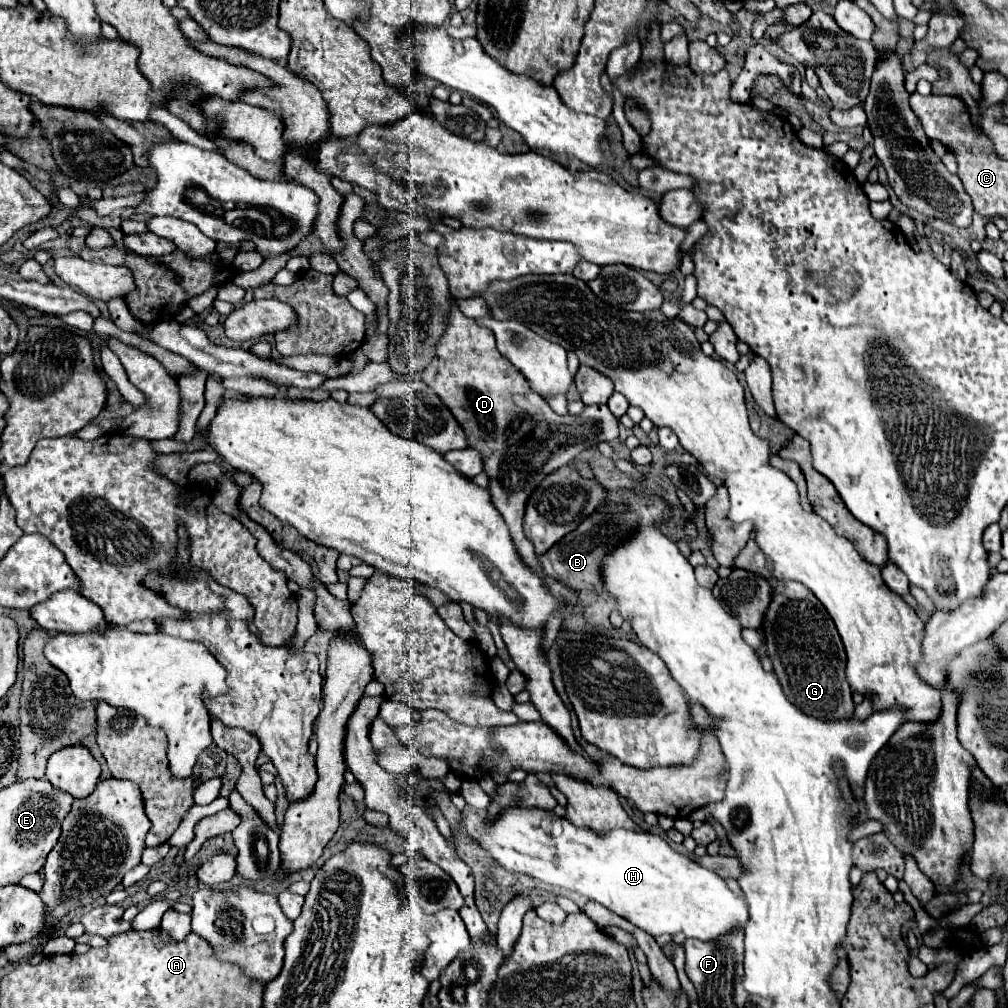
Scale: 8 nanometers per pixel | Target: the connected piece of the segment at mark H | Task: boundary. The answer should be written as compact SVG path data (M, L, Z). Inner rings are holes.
M508 808L496 822L484 824L476 814L466 812L462 818L464 830L478 840L488 854L502 864L510 872L522 872L536 880L562 886L568 890L576 890L590 900L600 902L608 910L616 912L618 916L630 920L640 930L648 932L650 936L660 934L678 934L682 932L686 938L698 938L702 942L718 940L734 932L736 928L744 928L748 922L748 906L744 898L736 896L728 886L726 880L718 874L702 868L688 856L672 850L660 836L648 832L630 832L630 830L612 830L606 836L594 834L588 828L576 828L566 818L558 818L554 812L536 810L536 808Z

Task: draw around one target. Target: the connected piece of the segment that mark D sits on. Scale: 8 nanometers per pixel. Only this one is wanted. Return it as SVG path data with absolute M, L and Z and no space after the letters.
M450 300L448 326L444 334L440 336L440 340L436 342L436 356L432 358L428 368L422 372L422 380L450 408L458 424L464 428L470 448L484 454L484 472L490 476L492 502L504 516L508 528L512 530L514 544L520 556L524 558L524 562L532 566L534 570L542 570L538 556L534 554L534 546L526 540L522 532L522 516L524 516L524 506L526 506L528 496L544 480L546 474L558 470L560 466L574 462L574 458L586 448L592 448L598 442L612 442L614 438L618 438L618 420L604 404L586 406L580 416L570 416L570 414L558 416L548 406L548 402L530 388L530 382L498 352L492 330L478 326L476 320L472 318L466 318L454 300Z

